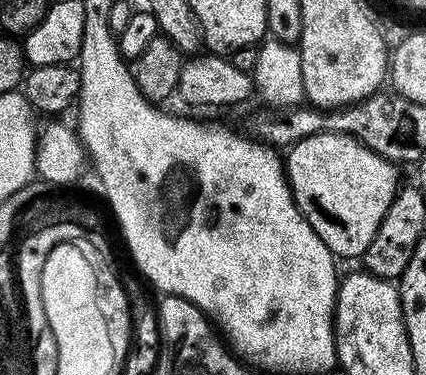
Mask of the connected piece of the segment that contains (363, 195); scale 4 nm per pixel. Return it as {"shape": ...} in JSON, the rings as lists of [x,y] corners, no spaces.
{"shape":[[[324,131],[301,139],[288,148],[284,156],[285,178],[289,180],[289,192],[293,194],[293,203],[299,213],[319,233],[323,245],[335,257],[345,259],[364,256],[367,245],[375,237],[383,217],[390,208],[391,201],[397,195],[399,181],[398,166],[384,159],[379,153],[367,149],[358,139],[350,135],[340,135]]]}

